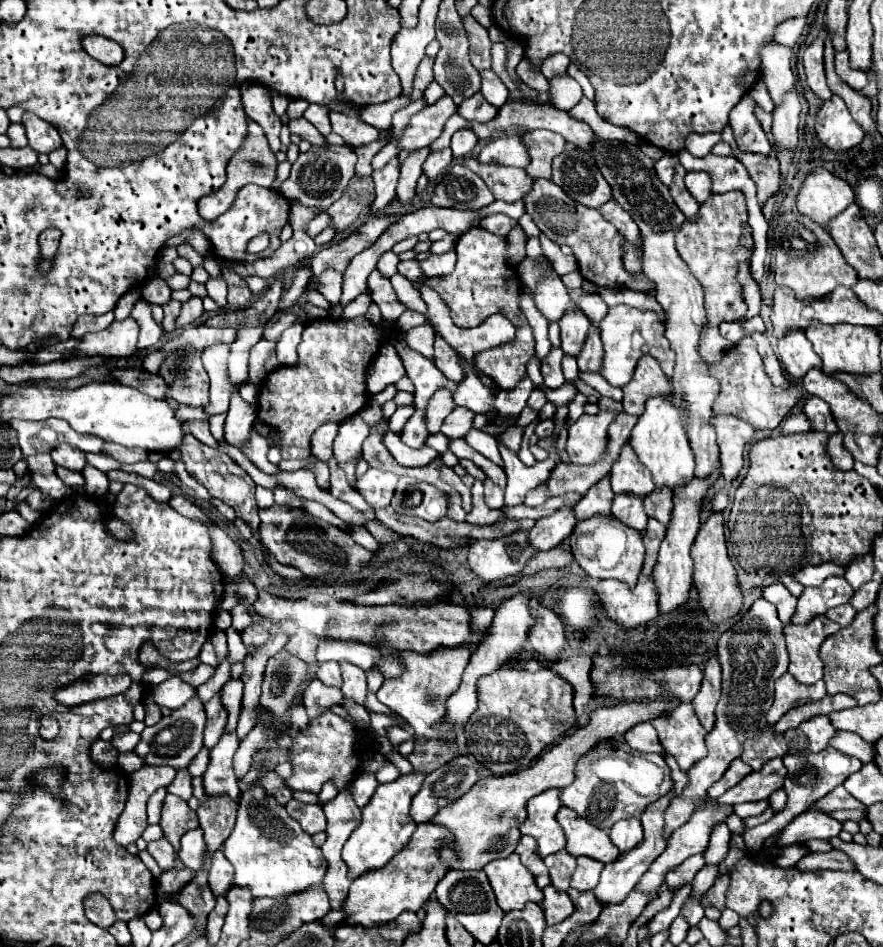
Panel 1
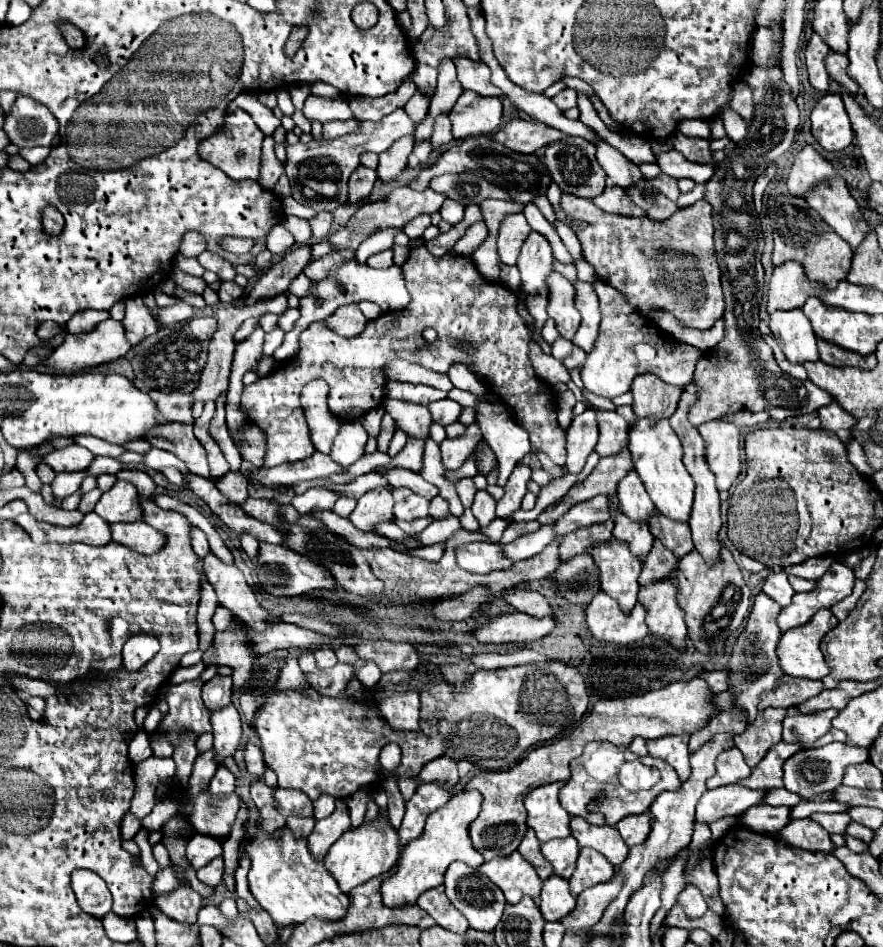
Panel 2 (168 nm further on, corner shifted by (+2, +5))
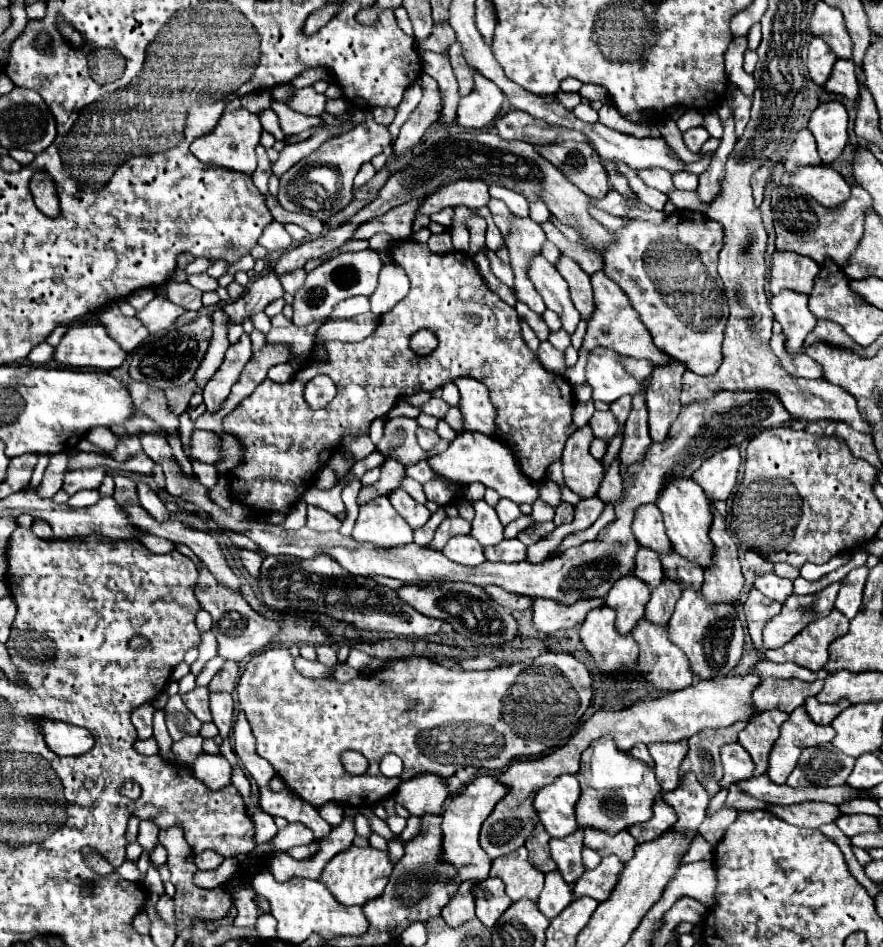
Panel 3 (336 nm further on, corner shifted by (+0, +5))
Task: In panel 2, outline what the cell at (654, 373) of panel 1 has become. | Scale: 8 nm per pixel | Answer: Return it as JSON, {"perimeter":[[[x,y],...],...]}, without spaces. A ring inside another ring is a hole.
{"perimeter":[[[643,373],[633,379],[633,411],[637,417],[671,417],[677,409],[681,387],[669,385],[653,373]]]}

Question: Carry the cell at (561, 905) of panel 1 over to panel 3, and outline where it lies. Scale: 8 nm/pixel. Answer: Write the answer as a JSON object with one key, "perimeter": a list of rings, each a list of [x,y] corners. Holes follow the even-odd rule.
{"perimeter":[[[559,871],[545,873],[545,887],[543,887],[543,893],[541,893],[539,901],[537,901],[539,911],[541,911],[547,919],[553,919],[553,917],[557,917],[571,901],[573,901],[571,887],[563,881],[561,873],[559,873]]]}

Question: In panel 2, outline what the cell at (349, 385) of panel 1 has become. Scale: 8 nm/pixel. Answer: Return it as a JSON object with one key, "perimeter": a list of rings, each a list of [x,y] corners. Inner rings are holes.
{"perimeter":[[[425,247],[411,249],[409,259],[401,267],[411,293],[407,309],[385,313],[369,321],[357,337],[341,337],[333,333],[325,321],[315,321],[301,333],[299,353],[291,361],[245,387],[241,407],[249,415],[249,421],[261,427],[267,437],[265,467],[313,455],[313,443],[301,409],[301,389],[309,381],[323,379],[329,385],[329,411],[335,417],[353,421],[383,403],[383,367],[395,357],[447,375],[452,358],[448,362],[437,359],[437,349],[423,349],[421,331],[427,327],[439,333],[439,341],[447,341],[447,335],[463,335],[461,347],[469,347],[467,357],[469,363],[473,363],[473,371],[481,373],[489,389],[513,410],[517,423],[529,431],[533,449],[541,449],[553,463],[565,465],[565,433],[557,425],[557,413],[551,411],[553,389],[545,381],[539,383],[529,361],[531,329],[517,313],[517,295],[499,283],[487,283],[473,265],[475,263],[467,257],[445,255],[445,261],[437,261]]]}

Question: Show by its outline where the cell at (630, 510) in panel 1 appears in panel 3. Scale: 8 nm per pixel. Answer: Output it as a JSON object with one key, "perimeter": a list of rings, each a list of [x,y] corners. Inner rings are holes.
{"perimeter":[[[639,547],[639,551],[637,551],[637,563],[635,563],[635,577],[639,577],[641,581],[645,581],[651,589],[655,589],[655,585],[659,585],[659,581],[663,581],[661,561],[655,555],[655,551]]]}

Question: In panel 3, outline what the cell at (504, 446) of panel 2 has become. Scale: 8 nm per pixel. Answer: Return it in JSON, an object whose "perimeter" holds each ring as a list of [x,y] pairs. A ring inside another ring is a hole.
{"perimeter":[[[459,377],[455,379],[455,385],[461,393],[459,409],[463,415],[463,429],[495,435],[495,407],[489,401],[487,387],[471,377]]]}

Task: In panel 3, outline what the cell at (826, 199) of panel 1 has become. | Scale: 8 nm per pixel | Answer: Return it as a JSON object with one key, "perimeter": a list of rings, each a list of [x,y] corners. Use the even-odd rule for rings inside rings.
{"perimeter":[[[801,129],[797,133],[797,137],[785,157],[785,171],[787,173],[791,173],[793,169],[803,167],[803,165],[821,165],[821,159],[817,155],[817,145],[815,145],[815,139],[809,129]]]}

